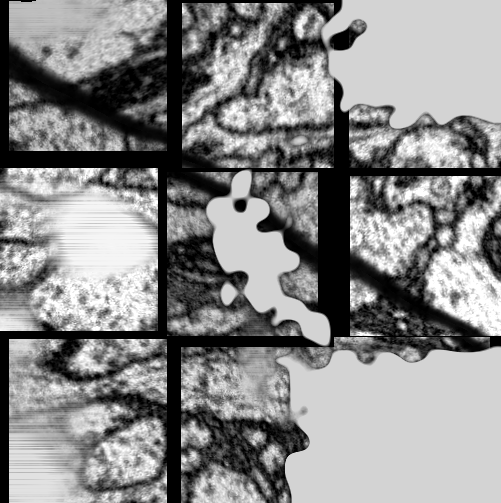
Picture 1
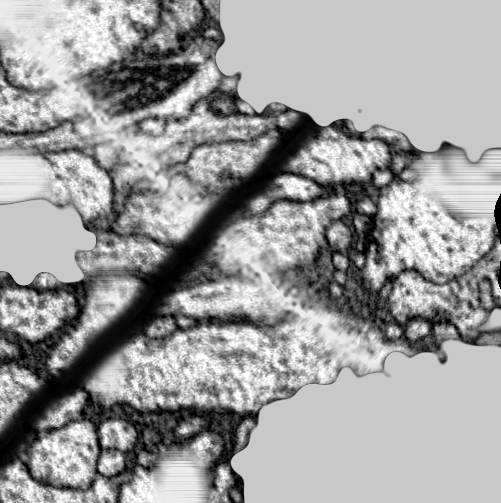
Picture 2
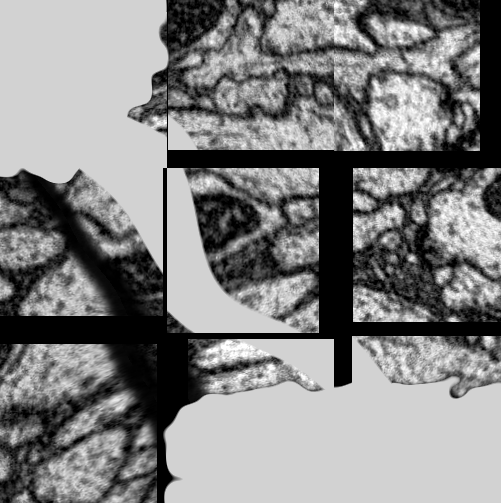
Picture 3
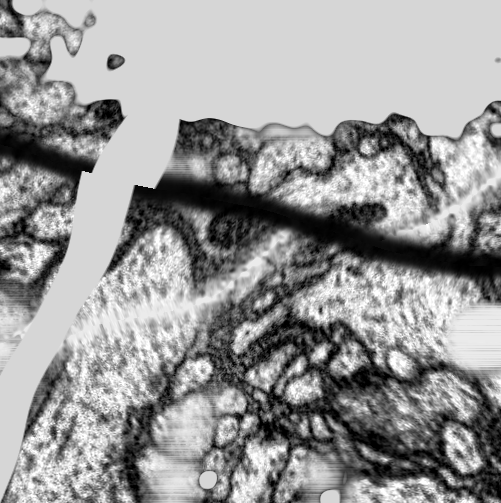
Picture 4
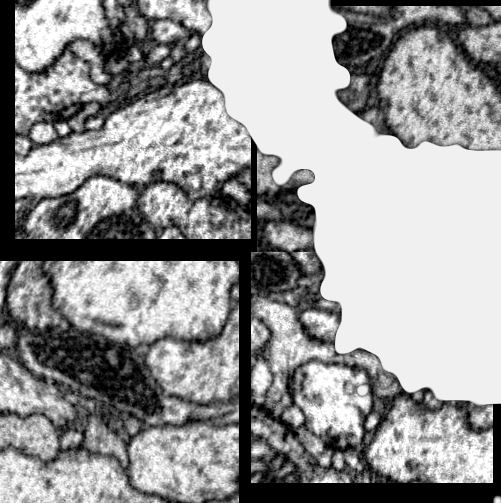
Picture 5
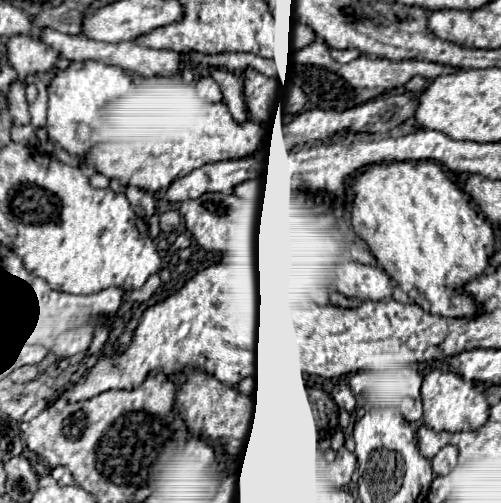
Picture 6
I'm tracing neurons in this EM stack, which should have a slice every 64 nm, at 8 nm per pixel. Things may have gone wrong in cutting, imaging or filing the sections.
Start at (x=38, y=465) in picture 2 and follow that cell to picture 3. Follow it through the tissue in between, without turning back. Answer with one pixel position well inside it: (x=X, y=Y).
(x=76, y=476)

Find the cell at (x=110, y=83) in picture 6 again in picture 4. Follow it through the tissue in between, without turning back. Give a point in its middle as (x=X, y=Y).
(x=470, y=152)

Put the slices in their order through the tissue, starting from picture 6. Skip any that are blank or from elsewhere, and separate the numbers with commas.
6, 1, 2, 3, 5, 4

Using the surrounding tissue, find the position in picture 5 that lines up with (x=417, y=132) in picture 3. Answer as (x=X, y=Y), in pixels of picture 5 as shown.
(x=328, y=416)

